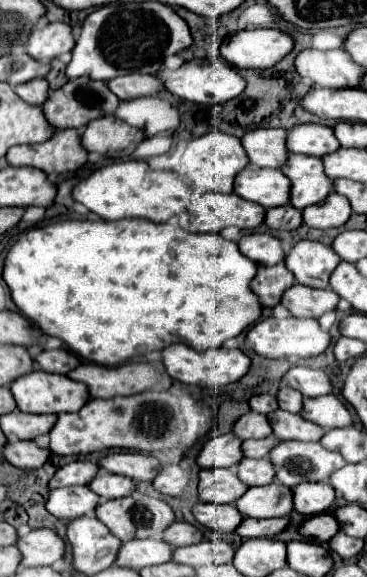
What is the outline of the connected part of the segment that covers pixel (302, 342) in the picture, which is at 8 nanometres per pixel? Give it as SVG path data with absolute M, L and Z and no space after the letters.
M267 317L267 319L255 323L249 329L245 339L253 347L253 351L259 353L261 357L267 357L267 359L279 359L279 357L299 359L299 357L321 355L327 349L331 337L329 337L329 333L321 331L321 327L315 319L297 319L297 317L275 319L275 317Z

